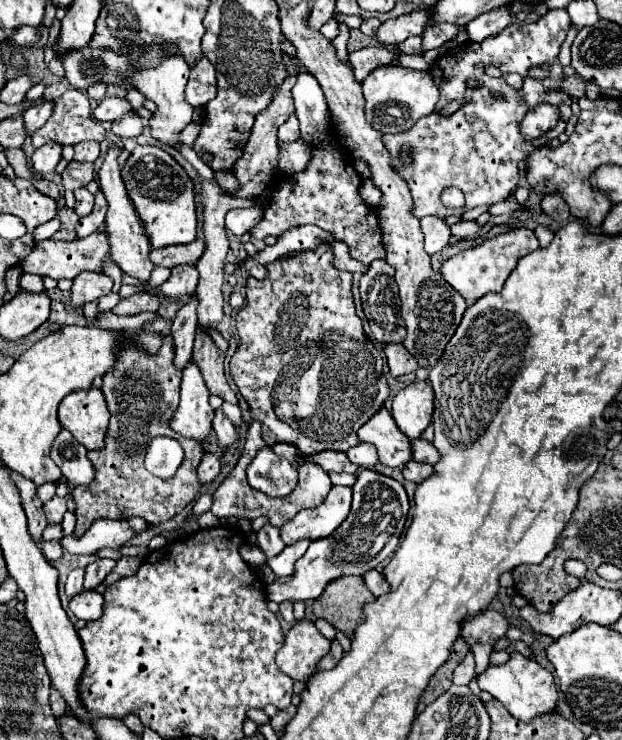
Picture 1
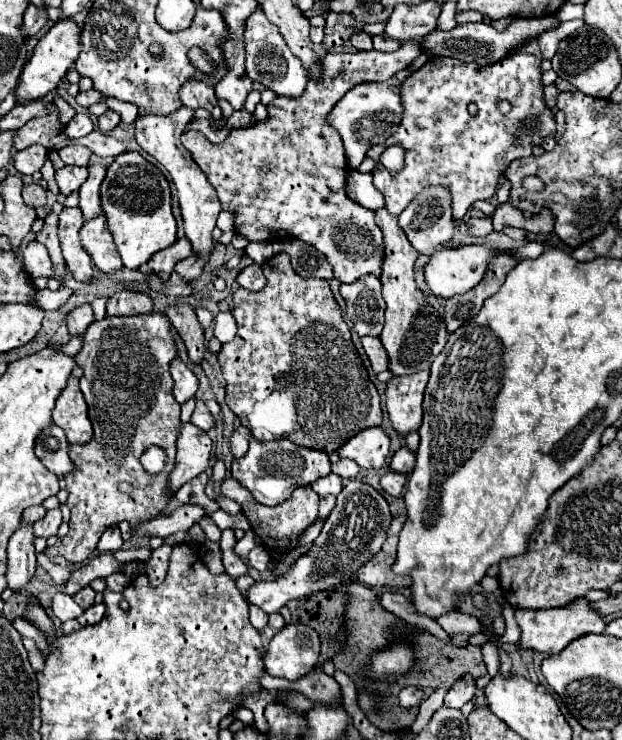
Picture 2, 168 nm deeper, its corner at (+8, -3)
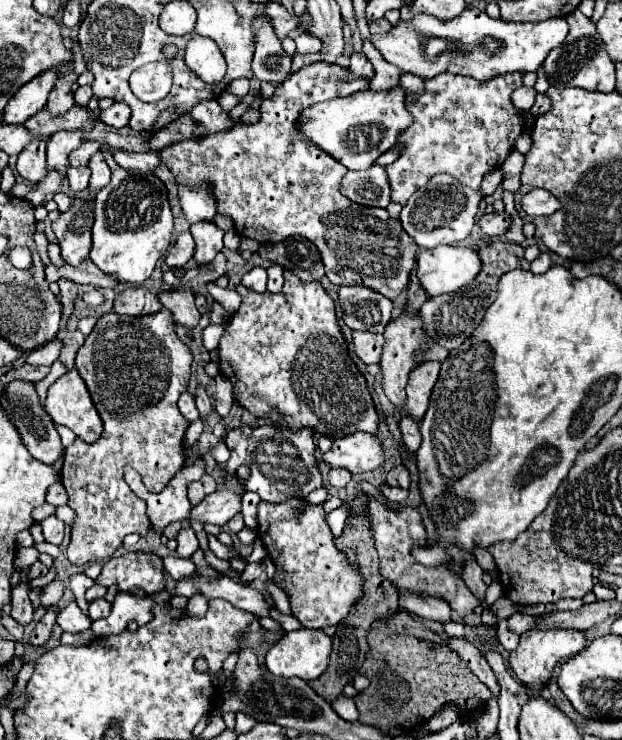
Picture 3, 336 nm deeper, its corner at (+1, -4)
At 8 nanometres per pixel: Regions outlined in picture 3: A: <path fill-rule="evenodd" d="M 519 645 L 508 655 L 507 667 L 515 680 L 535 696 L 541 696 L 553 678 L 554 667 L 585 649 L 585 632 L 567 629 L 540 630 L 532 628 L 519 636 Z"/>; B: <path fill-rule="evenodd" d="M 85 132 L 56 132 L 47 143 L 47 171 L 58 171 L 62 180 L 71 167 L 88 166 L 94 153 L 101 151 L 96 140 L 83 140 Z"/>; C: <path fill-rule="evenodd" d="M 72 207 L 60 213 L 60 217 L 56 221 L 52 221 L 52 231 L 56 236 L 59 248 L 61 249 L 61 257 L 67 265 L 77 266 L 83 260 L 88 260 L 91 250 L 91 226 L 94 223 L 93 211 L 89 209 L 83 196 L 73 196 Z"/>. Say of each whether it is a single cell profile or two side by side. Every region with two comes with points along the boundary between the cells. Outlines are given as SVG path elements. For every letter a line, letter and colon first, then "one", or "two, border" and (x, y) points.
A: one
B: two, border (83, 140), (69, 153), (68, 162), (70, 165)
C: one

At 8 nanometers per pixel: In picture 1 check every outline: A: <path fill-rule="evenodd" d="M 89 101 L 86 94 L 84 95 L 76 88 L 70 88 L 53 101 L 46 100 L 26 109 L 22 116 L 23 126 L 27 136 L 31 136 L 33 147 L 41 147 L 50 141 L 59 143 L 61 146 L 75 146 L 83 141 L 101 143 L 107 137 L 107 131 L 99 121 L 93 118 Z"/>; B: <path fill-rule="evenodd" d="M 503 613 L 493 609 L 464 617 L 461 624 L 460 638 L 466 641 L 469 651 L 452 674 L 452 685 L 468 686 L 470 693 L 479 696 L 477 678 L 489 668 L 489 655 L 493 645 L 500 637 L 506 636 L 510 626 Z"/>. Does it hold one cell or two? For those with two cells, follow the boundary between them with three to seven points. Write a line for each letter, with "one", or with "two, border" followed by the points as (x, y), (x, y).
A: two, border (52, 101), (52, 112), (31, 136)
B: two, border (470, 649), (474, 660), (474, 675), (468, 681), (468, 685)

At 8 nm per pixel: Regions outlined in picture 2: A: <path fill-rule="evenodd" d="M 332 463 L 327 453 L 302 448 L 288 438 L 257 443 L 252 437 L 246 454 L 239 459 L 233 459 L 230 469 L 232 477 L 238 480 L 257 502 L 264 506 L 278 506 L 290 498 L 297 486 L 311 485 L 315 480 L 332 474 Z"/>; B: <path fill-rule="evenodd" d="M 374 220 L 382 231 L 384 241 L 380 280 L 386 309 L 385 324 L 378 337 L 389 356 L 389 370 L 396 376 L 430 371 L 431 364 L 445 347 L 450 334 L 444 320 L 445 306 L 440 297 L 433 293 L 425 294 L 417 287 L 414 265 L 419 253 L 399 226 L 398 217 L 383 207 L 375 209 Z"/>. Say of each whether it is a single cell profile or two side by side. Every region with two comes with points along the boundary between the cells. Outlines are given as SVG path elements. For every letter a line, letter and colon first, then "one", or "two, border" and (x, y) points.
A: one
B: one

